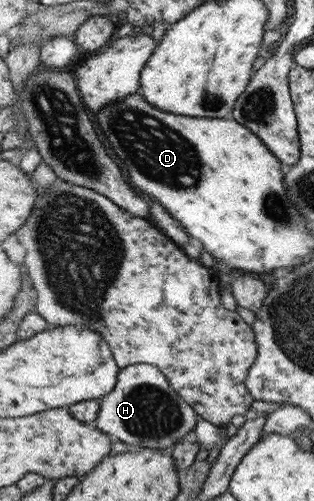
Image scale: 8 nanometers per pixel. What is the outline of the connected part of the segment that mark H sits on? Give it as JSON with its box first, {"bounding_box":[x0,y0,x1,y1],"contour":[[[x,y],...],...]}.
{"bounding_box":[96,364,200,450],"contour":[[[153,364],[133,365],[121,369],[118,385],[102,399],[96,425],[114,439],[134,448],[171,450],[195,428],[200,416],[171,387],[169,377]]]}

